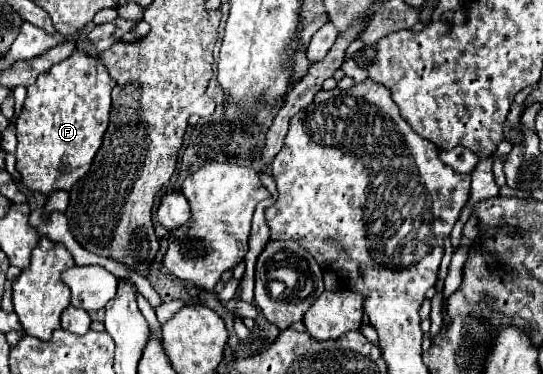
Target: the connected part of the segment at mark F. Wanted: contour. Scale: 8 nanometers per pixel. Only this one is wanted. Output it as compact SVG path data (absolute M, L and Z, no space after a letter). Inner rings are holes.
M74 50L72 56L54 64L48 72L40 74L34 84L28 86L28 96L24 100L24 108L20 118L16 120L16 170L22 176L22 182L28 190L40 194L52 194L54 190L70 190L90 168L98 148L102 146L102 136L108 128L110 120L110 92L116 82L110 78L106 66L98 60L98 56L86 54L82 50Z

